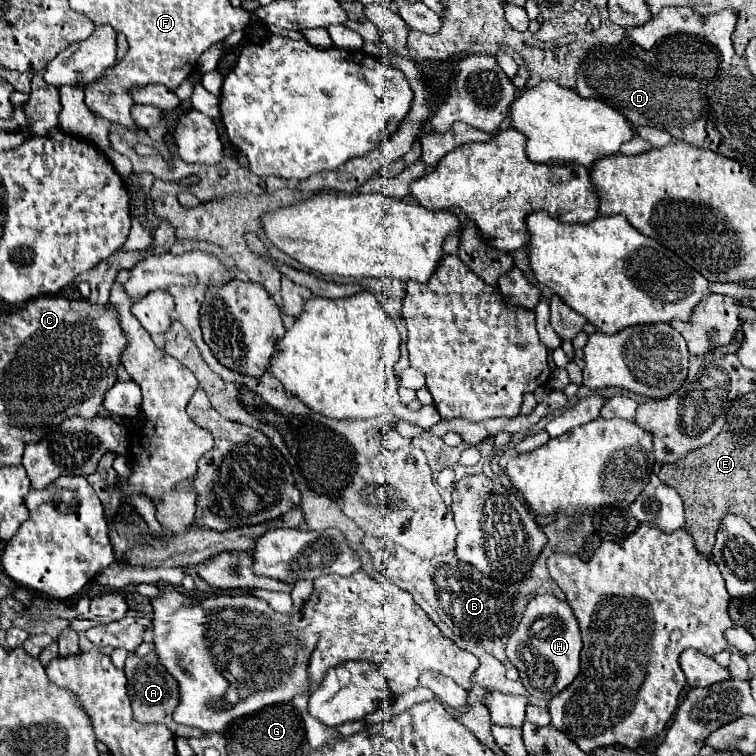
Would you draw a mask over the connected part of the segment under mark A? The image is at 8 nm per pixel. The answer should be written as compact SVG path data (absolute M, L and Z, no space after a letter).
M150 652L146 656L130 654L126 658L124 672L128 676L128 696L132 700L134 720L138 720L142 724L156 724L156 722L166 724L174 736L182 736L182 738L192 738L192 736L202 738L204 736L202 730L190 728L190 726L180 726L172 720L172 712L178 706L178 682L174 682L174 678L170 678L166 668L160 664L156 652Z

